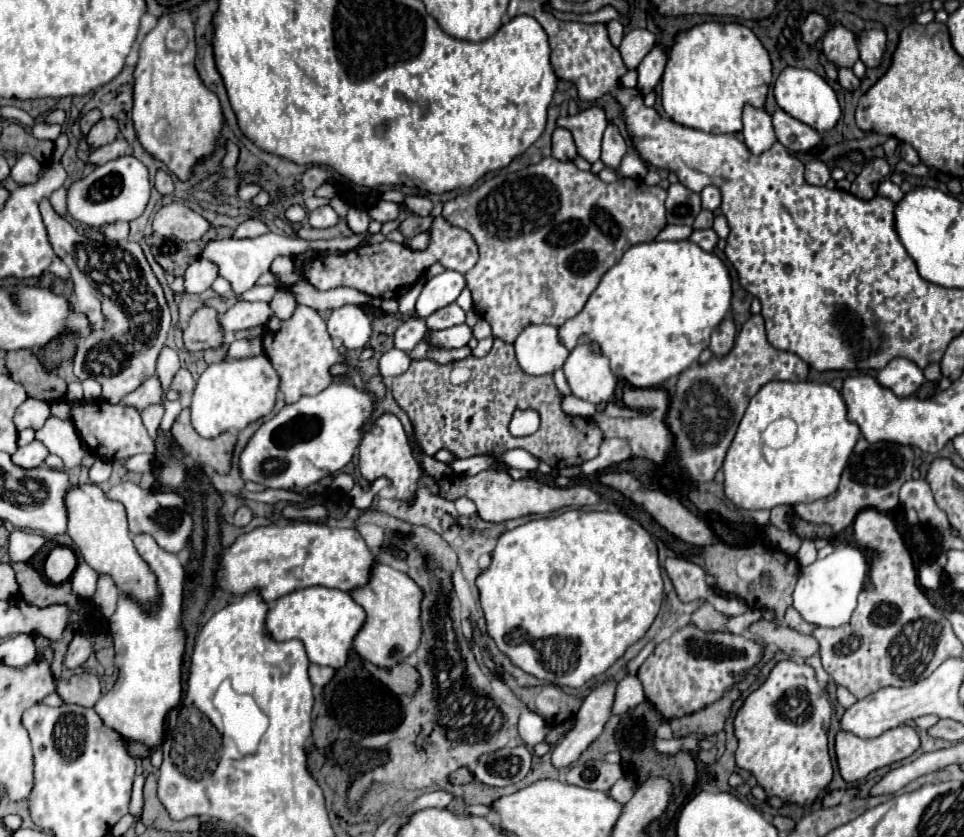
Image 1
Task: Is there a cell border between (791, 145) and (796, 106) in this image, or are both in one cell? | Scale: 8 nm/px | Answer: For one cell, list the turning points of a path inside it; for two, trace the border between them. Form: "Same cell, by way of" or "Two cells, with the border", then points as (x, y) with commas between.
Two cells, with the border (778, 108), (822, 134)

